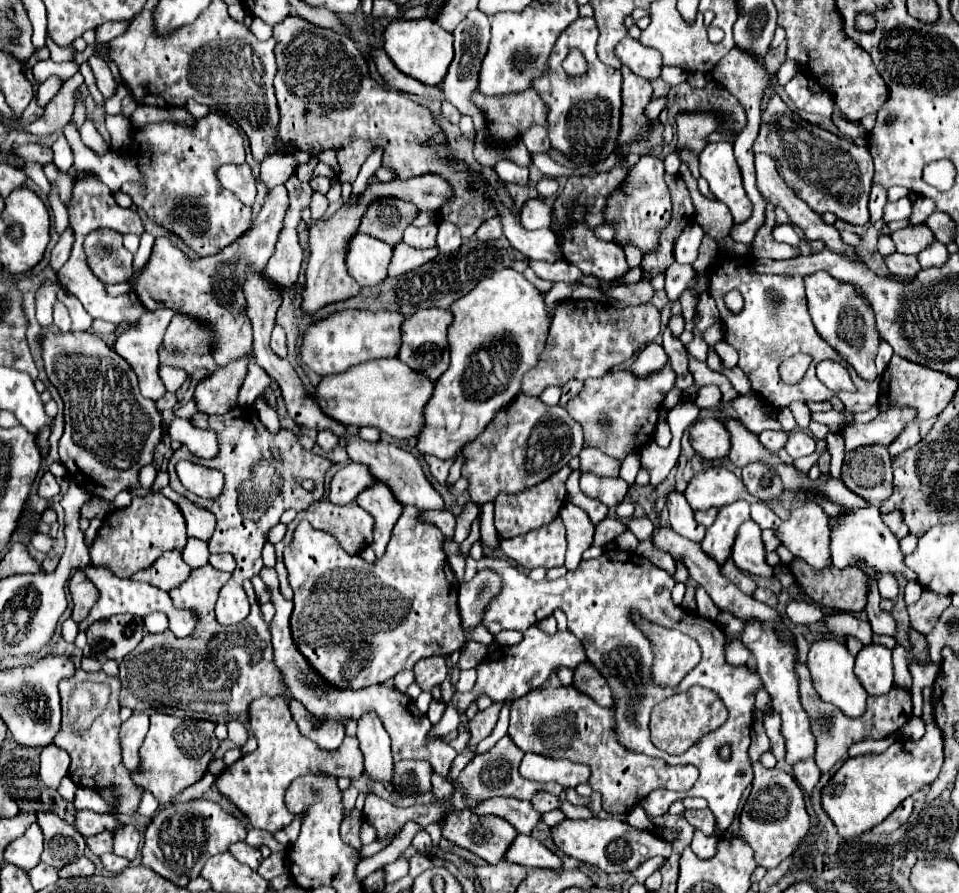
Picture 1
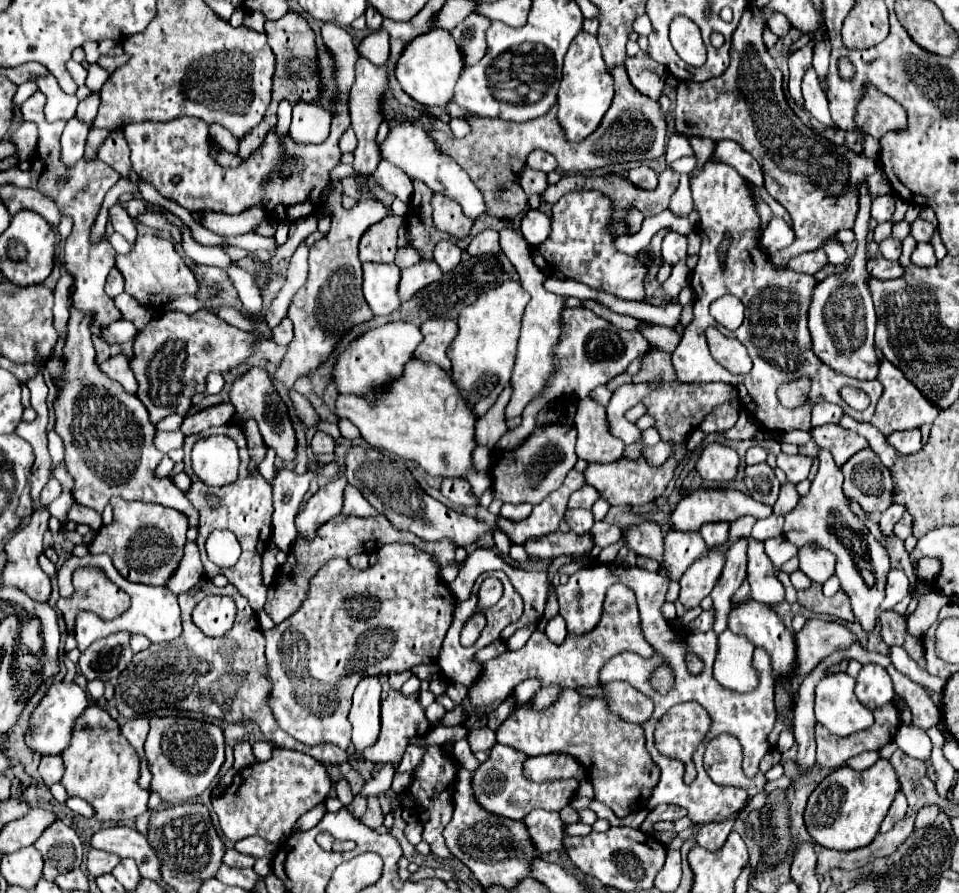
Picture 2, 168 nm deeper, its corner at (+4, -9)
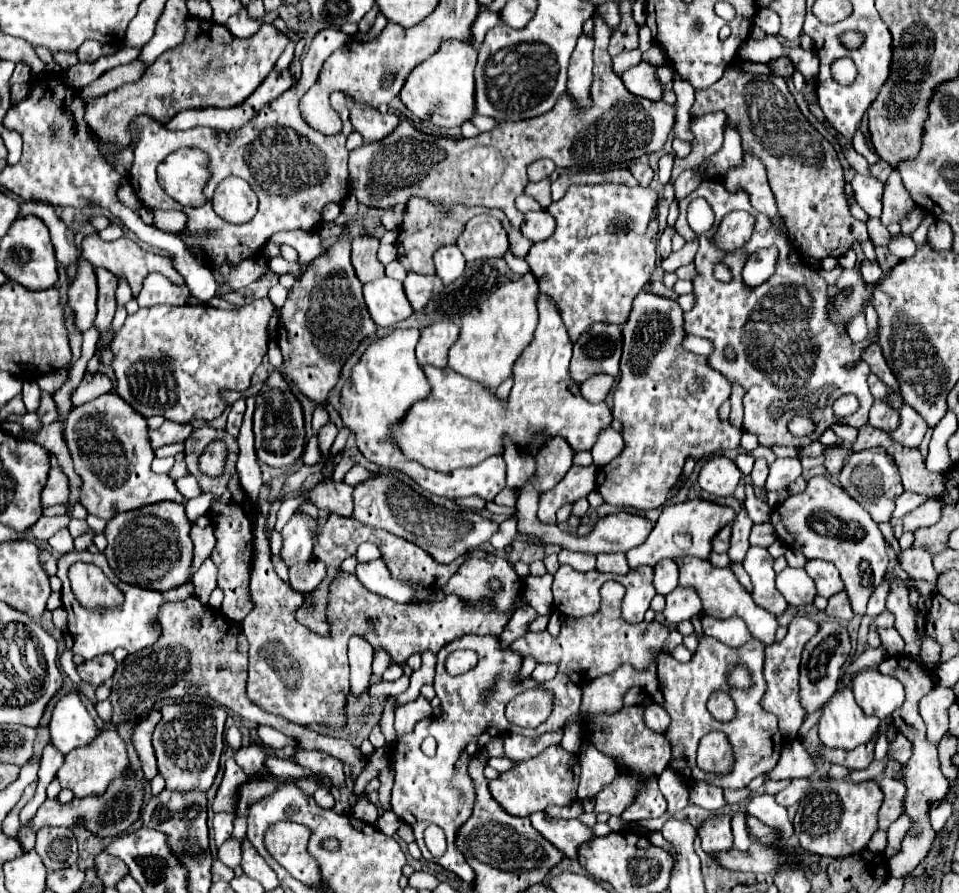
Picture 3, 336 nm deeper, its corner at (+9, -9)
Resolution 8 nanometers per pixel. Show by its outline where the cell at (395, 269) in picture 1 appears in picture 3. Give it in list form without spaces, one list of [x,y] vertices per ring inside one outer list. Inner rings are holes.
[[[408,273],[408,277],[404,279],[404,291],[406,291],[406,297],[408,297],[410,305],[414,307],[414,311],[422,311],[432,297],[442,293],[442,289],[444,289],[444,285],[436,275],[428,277],[428,275]]]

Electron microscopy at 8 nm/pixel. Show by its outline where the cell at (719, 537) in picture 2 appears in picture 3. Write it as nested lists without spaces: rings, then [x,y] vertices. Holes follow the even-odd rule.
[[[726,525],[712,541],[714,545],[714,553],[726,553],[730,549],[730,533],[732,533],[732,527]]]

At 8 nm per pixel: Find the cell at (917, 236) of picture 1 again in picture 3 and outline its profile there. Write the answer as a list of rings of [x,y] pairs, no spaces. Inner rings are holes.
[[[868,217],[866,225],[868,225],[870,241],[874,243],[874,247],[880,247],[880,245],[884,247],[884,245],[886,245],[886,241],[890,241],[890,233],[888,233],[888,229],[882,225],[882,221],[880,221],[880,219]]]

